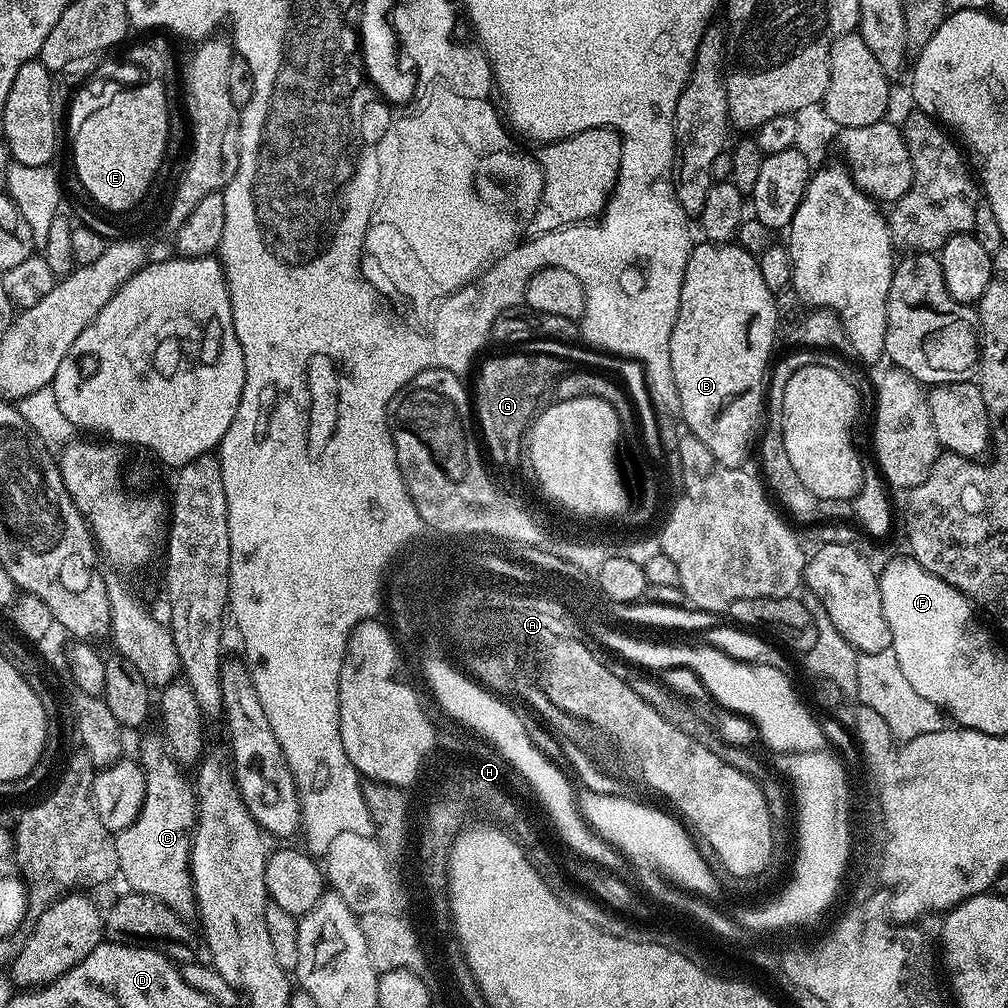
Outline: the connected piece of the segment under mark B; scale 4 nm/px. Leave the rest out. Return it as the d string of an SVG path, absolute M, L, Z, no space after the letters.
M736 242L703 243L697 243L693 247L686 262L678 318L670 334L670 366L674 370L674 386L678 386L679 415L684 416L684 424L692 431L691 435L700 440L702 446L706 446L706 450L710 450L710 454L714 454L714 458L722 466L744 468L748 455L751 452L753 455L754 445L762 428L765 401L736 399L747 392L765 391L766 377L773 359L772 347L776 340L778 344L776 298L766 286L760 261L753 253L747 252Z

